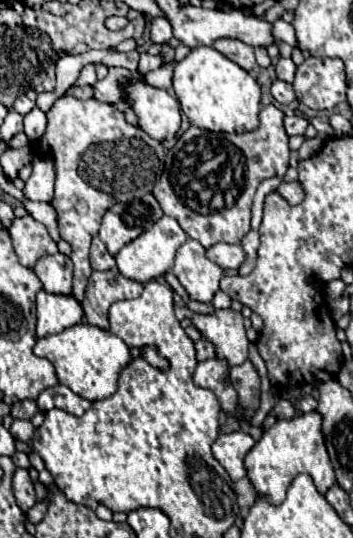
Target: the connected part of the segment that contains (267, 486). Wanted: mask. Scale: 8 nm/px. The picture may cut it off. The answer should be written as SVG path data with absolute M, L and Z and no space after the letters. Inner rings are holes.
M318 411L302 413L292 419L278 419L270 429L264 431L260 441L246 453L244 467L258 495L268 495L272 503L282 503L286 499L286 489L298 473L308 473L316 489L324 495L336 481L334 469L324 445L322 419Z

